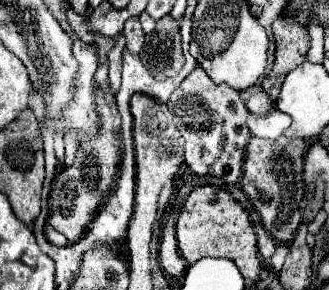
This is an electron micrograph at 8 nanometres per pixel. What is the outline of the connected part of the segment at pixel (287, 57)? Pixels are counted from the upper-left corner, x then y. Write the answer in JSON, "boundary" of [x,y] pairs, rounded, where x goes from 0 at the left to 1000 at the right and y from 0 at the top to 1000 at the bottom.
{"boundary":[[[848,59],[830,72],[830,128],[842,148],[836,217],[830,217],[830,238],[805,259],[793,307],[812,314],[812,328],[830,348],[842,348],[848,307],[872,252],[909,231],[933,197],[939,121],[933,121],[933,93],[909,86],[903,72]]]}

